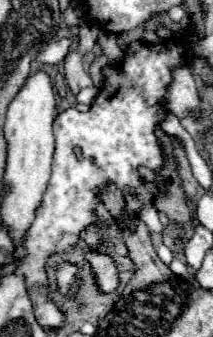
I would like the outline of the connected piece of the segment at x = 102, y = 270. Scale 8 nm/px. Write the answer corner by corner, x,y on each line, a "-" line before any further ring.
96,251
88,253
86,257
88,257
88,261
92,263
92,269
94,269
96,275
98,275
98,285
100,285
100,289
102,289
104,293
114,291
120,281
118,281
118,269
116,269
112,257
100,255
100,253
96,253

